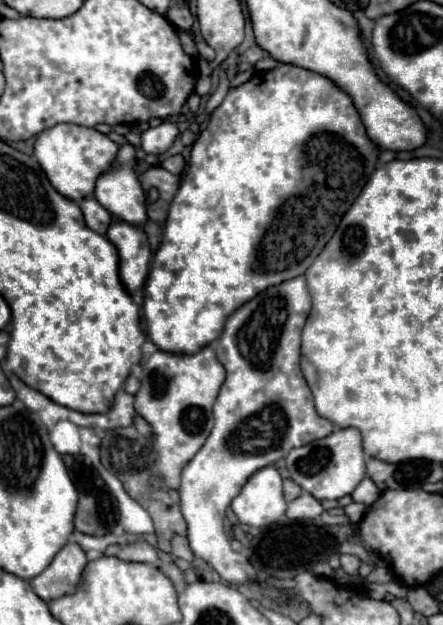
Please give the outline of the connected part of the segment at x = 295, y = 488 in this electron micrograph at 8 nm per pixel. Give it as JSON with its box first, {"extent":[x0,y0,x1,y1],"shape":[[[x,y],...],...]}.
{"extent":[283,479,303,501],"shape":[[[285,479],[283,481],[283,493],[285,493],[285,499],[287,501],[293,501],[295,497],[299,497],[303,493],[303,489],[297,483],[293,483],[291,479]]]}

